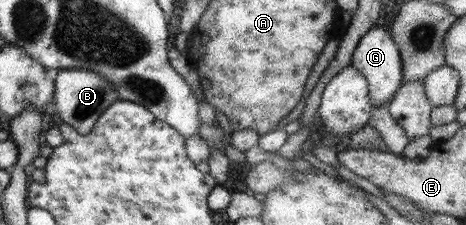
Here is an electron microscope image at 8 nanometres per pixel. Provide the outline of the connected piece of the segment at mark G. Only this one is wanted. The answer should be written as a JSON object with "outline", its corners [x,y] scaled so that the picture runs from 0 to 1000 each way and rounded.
{"outline":[[[794,120],[773,164],[768,200],[760,209],[755,253],[751,253],[751,289],[760,293],[785,351],[790,431],[794,431],[800,476],[835,453],[848,404],[861,382],[863,284],[856,253],[854,213],[837,147],[815,120]]]}

